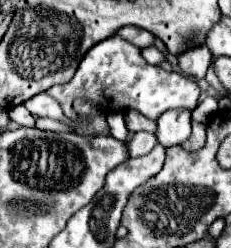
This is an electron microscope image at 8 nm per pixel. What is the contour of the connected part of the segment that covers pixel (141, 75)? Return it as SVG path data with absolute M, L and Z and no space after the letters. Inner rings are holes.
M111 35L87 51L87 55L77 67L75 77L69 83L55 85L47 93L59 99L61 103L73 103L73 99L83 97L101 103L107 111L137 109L145 117L157 121L159 115L169 109L193 111L199 103L201 89L197 81L185 75L173 71L167 73L161 67L149 65L137 47L133 47L129 41L121 39L119 35Z

